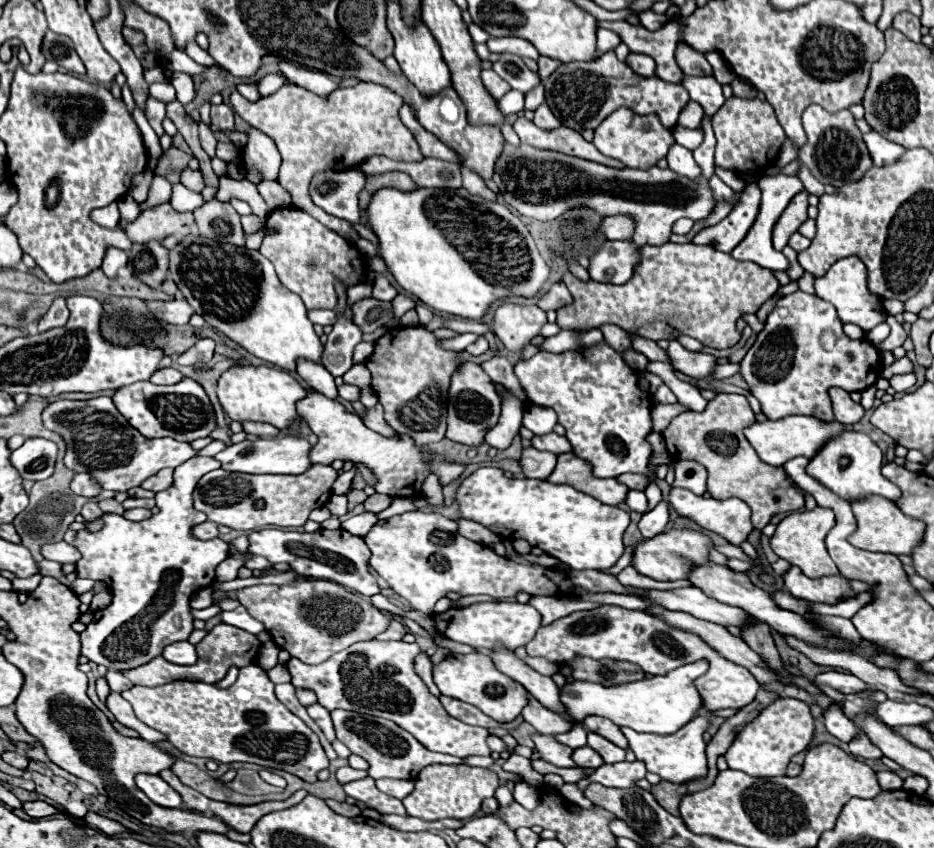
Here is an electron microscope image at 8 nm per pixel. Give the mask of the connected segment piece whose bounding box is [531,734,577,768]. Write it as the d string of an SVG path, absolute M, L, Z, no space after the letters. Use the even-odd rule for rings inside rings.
M531 734L531 740L535 742L535 750L541 754L543 760L555 764L555 766L565 766L565 768L577 768L577 764L571 760L573 748L561 744L555 740L555 736L543 736L543 734Z

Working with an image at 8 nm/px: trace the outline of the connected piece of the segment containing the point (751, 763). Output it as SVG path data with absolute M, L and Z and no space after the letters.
M777 698L769 706L765 706L755 720L745 724L737 736L735 742L729 746L725 760L729 768L741 770L749 776L761 776L761 778L771 778L771 776L783 776L789 760L805 752L815 736L815 724L813 724L813 714L805 702L797 702L791 698Z

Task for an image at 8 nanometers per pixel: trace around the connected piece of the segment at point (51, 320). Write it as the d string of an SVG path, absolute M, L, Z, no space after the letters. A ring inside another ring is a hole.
M55 298L53 306L49 308L49 312L39 320L39 332L47 332L51 328L59 328L67 322L69 318L69 310L63 298Z

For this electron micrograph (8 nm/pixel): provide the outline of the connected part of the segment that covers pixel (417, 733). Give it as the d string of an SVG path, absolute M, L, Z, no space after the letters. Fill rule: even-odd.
M371 640L371 642L357 642L357 644L349 646L347 650L331 656L327 662L323 662L319 666L307 666L301 660L291 658L287 668L293 674L293 686L313 690L319 698L319 704L323 704L323 708L327 708L329 712L341 708L341 710L353 710L353 712L363 712L363 714L369 714L369 716L393 720L403 730L411 732L419 742L423 742L425 748L435 750L435 752L453 754L453 756L459 756L459 758L489 756L491 750L485 742L489 732L485 728L479 728L479 726L463 724L461 720L457 720L457 718L453 718L445 712L441 702L435 696L431 696L431 692L427 690L423 680L415 674L415 670L413 670L415 656L417 656L417 644L407 644L407 642L401 642L401 640L399 642Z

